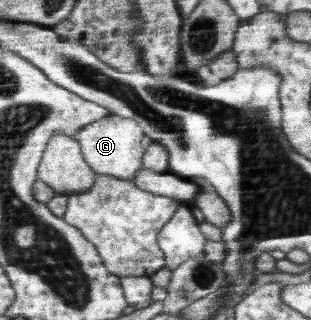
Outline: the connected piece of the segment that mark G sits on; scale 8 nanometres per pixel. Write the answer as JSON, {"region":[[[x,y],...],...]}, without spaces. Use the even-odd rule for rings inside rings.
{"region":[[[110,114],[96,122],[83,126],[73,137],[78,141],[85,162],[99,175],[132,181],[136,173],[143,168],[142,158],[145,149],[140,141],[144,131],[134,119]]]}

